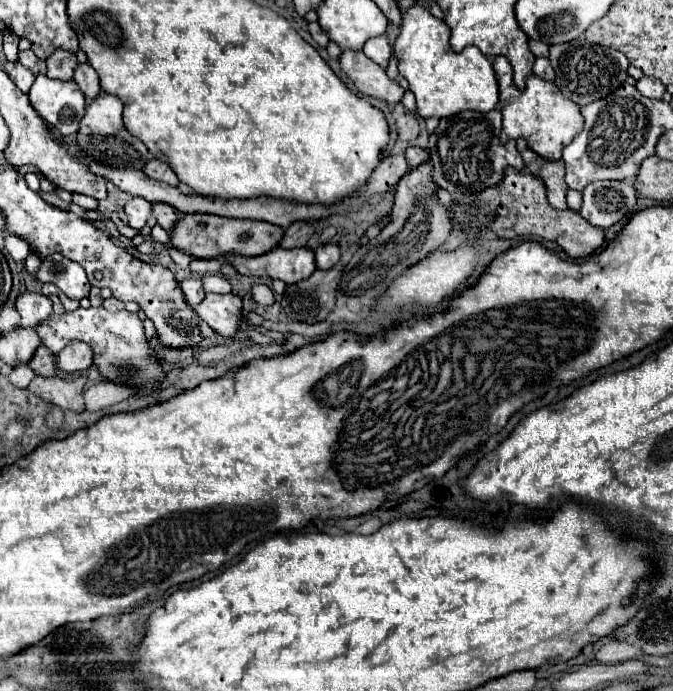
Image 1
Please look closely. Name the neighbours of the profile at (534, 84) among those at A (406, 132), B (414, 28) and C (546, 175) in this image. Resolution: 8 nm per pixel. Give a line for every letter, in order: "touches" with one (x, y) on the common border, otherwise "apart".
A: apart
B: touches (496, 81)
C: touches (535, 151)

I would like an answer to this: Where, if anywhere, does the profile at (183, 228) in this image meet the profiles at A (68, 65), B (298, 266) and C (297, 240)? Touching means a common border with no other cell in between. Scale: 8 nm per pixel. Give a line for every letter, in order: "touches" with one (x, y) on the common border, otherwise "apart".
A: apart
B: touches (249, 256)
C: touches (282, 238)

